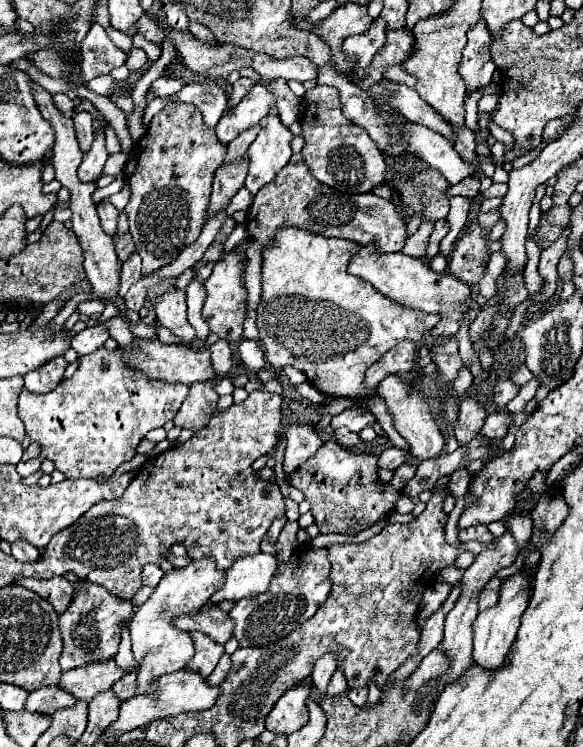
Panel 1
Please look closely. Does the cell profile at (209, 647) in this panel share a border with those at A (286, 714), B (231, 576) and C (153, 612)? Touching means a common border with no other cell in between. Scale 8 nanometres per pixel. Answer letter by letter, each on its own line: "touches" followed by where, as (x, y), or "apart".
A: apart
B: apart
C: touches (193, 649)

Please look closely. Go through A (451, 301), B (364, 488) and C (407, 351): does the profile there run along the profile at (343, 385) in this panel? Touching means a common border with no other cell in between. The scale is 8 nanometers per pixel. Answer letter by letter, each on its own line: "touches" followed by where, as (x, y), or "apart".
A: touches (388, 295)
B: apart
C: touches (377, 360)

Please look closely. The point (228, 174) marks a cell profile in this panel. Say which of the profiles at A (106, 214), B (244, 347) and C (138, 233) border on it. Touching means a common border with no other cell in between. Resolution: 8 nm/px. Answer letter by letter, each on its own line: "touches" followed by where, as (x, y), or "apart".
A: apart
B: apart
C: touches (210, 191)

